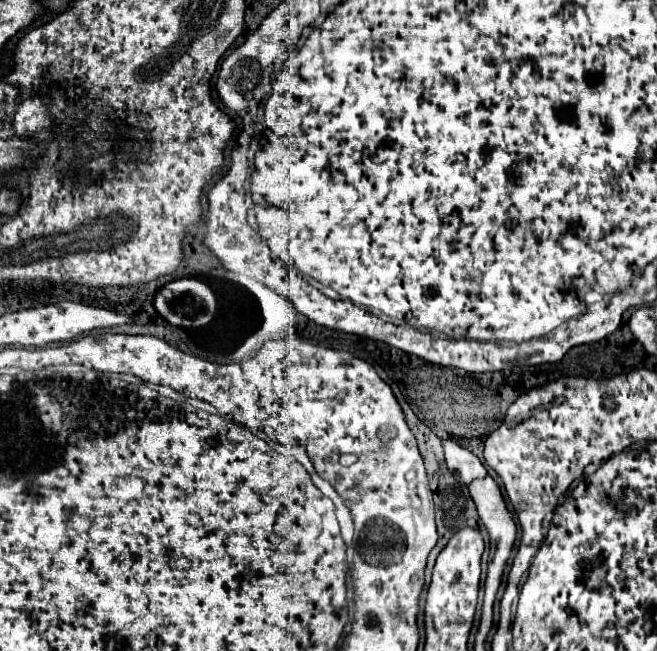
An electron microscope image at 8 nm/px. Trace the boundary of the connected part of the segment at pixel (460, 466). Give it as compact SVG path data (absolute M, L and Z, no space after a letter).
M446 439L444 453L446 453L448 469L456 475L456 479L462 485L470 485L474 479L482 479L488 475L486 467L480 463L480 459L474 453L470 453L468 449L460 447L456 441Z

